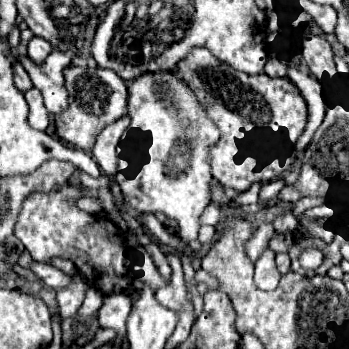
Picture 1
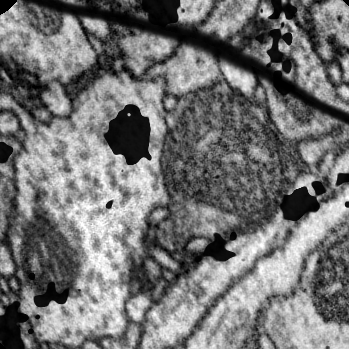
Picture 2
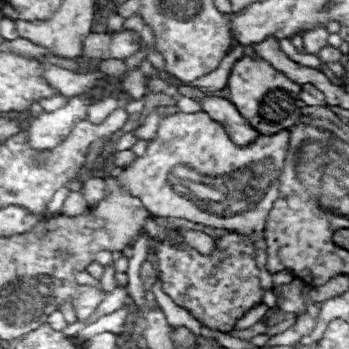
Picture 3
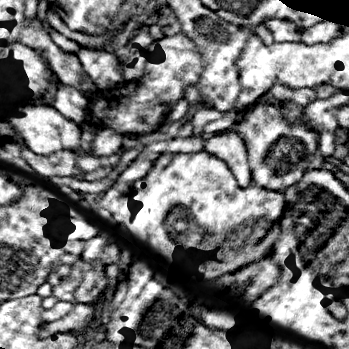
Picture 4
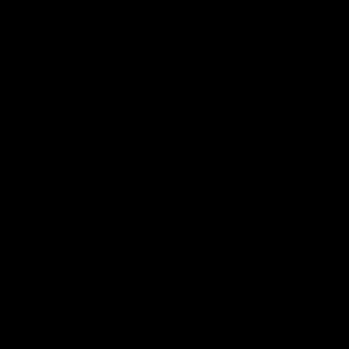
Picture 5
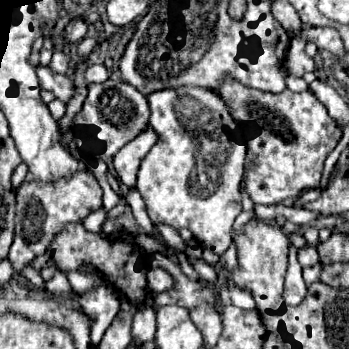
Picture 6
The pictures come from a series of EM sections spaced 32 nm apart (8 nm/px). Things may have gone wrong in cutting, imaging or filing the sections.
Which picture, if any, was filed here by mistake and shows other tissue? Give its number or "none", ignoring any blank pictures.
2

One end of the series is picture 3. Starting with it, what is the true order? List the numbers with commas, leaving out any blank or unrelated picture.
3, 6, 4, 1

